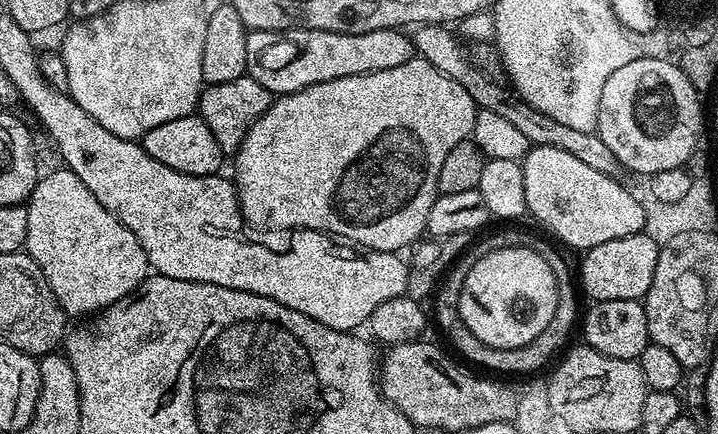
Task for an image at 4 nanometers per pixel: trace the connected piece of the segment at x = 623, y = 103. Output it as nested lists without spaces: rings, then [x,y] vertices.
[[[640,57],[634,62],[626,62],[622,70],[614,70],[614,74],[606,78],[606,86],[602,86],[596,132],[613,151],[621,169],[629,168],[632,172],[641,172],[644,178],[650,178],[662,170],[683,168],[687,160],[694,156],[696,143],[700,140],[700,104],[696,99],[695,86],[671,59]]]

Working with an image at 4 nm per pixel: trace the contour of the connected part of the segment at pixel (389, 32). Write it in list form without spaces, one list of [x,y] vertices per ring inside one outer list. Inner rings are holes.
[[[399,27],[370,30],[369,33],[354,34],[327,32],[314,29],[286,29],[285,32],[249,31],[246,38],[247,75],[253,76],[258,83],[266,86],[273,94],[297,92],[306,86],[314,86],[318,82],[330,82],[334,78],[361,76],[367,72],[390,70],[394,66],[402,66],[402,62],[413,59],[413,41],[407,31]]]

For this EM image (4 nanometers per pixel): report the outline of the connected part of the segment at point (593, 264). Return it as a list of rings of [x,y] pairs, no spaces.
[[[646,233],[630,234],[626,238],[614,238],[614,242],[602,242],[602,246],[594,246],[583,253],[584,261],[578,268],[578,284],[584,287],[584,292],[589,296],[589,301],[597,300],[639,300],[643,301],[644,295],[650,290],[650,282],[654,280],[654,266],[657,265],[660,244]]]

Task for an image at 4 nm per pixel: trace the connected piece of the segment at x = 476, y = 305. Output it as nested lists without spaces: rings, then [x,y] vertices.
[[[499,248],[474,262],[470,266],[470,274],[466,274],[466,282],[462,282],[462,294],[458,298],[460,322],[465,324],[486,346],[495,348],[521,348],[546,326],[550,326],[550,318],[554,318],[554,306],[558,306],[558,286],[554,282],[554,270],[543,260],[542,254],[534,254],[532,248]]]

